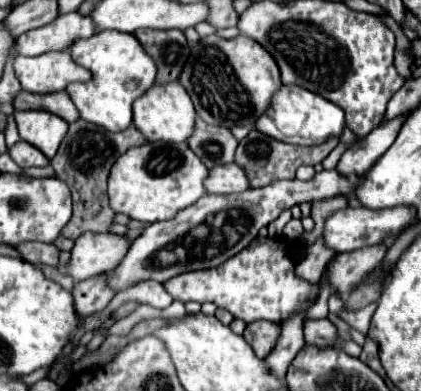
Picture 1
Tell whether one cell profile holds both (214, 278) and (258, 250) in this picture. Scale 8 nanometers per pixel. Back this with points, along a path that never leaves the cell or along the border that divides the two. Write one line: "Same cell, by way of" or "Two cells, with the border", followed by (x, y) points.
Same cell, by way of (248, 284)

